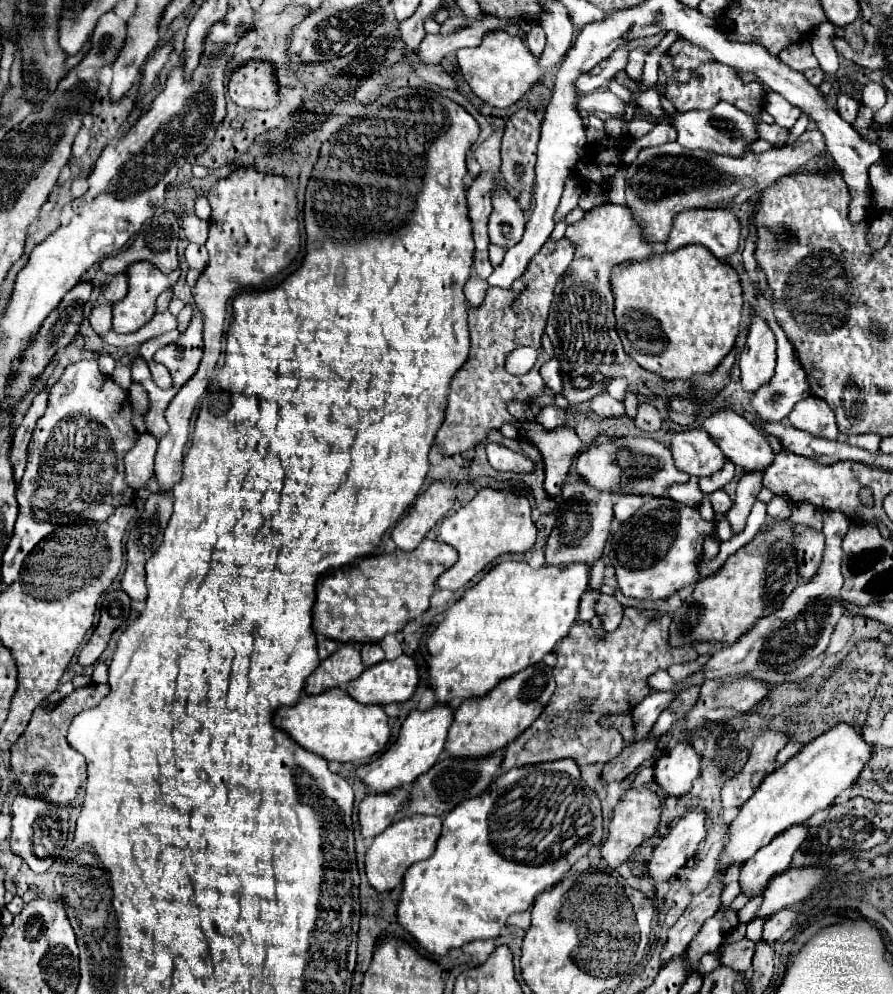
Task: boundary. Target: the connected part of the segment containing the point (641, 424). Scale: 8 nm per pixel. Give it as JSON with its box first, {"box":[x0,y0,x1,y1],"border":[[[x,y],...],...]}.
{"box":[633,405,661,433],"border":[[[639,405],[637,419],[633,423],[641,433],[655,433],[661,429],[661,415],[653,405]]]}

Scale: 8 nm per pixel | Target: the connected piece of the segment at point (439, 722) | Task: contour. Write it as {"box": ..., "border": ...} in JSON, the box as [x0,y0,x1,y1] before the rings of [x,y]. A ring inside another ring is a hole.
{"box":[355,705,451,795],"border":[[[435,705],[429,711],[413,711],[403,721],[397,741],[379,759],[357,767],[355,771],[357,779],[361,779],[361,783],[365,783],[369,789],[373,789],[373,793],[379,793],[379,795],[401,789],[399,785],[411,785],[419,775],[429,771],[439,759],[447,739],[449,723],[451,723],[449,705]]]}

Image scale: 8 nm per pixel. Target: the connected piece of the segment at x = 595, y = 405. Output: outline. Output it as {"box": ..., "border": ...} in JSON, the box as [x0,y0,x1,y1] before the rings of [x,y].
{"box":[589,393,625,417],"border":[[[601,393],[597,397],[593,397],[589,401],[589,409],[601,417],[621,417],[625,415],[625,407],[623,407],[623,401],[617,401],[613,399],[609,393]]]}

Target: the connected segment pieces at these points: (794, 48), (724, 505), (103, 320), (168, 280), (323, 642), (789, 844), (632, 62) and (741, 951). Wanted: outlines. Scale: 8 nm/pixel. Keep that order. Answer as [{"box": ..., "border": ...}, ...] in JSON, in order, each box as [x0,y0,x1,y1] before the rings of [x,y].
[{"box":[779,41,819,71],"border":[[[799,41],[799,43],[793,43],[789,45],[787,49],[781,51],[779,55],[779,61],[789,65],[791,69],[797,69],[797,71],[807,71],[807,69],[815,69],[819,63],[811,51],[811,45],[809,41]]]},{"box":[709,489,731,513],"border":[[[723,489],[711,493],[709,495],[709,501],[711,501],[711,507],[713,507],[715,513],[725,513],[731,507],[731,499],[729,499],[729,495]]]},{"box":[89,307,111,333],"border":[[[93,307],[89,313],[89,323],[95,333],[105,333],[111,329],[111,307]]]},{"box":[113,261,181,333],"border":[[[137,261],[137,263],[131,263],[125,273],[129,277],[129,283],[127,283],[129,291],[121,303],[113,305],[113,331],[115,333],[135,333],[137,329],[141,329],[155,315],[155,301],[157,301],[159,293],[163,293],[167,287],[171,287],[179,281],[181,270],[178,268],[173,273],[165,275],[157,267],[153,267],[153,263]]]},{"box":[317,637,339,659],"border":[[[321,637],[317,639],[317,651],[319,651],[319,657],[321,657],[321,659],[327,659],[337,647],[339,647],[339,645],[333,643],[331,639],[321,639]]]},{"box":[741,825,807,899],"border":[[[801,825],[791,827],[789,831],[783,831],[777,839],[773,839],[773,843],[765,845],[765,849],[757,851],[757,855],[753,855],[753,859],[749,859],[745,867],[741,867],[741,893],[749,899],[761,895],[769,879],[789,867],[795,849],[801,845],[801,839],[805,839],[805,831],[807,829]]]},{"box":[627,47,651,81],"border":[[[637,47],[629,53],[629,63],[627,63],[627,75],[635,81],[641,79],[641,73],[643,73],[643,65],[645,65],[645,57],[649,55],[651,51],[645,49],[645,47]]]},{"box":[719,939,755,973],"border":[[[741,939],[737,943],[725,943],[719,947],[721,955],[721,965],[737,971],[737,973],[747,973],[751,969],[751,959],[753,959],[755,943],[749,939]]]}]

